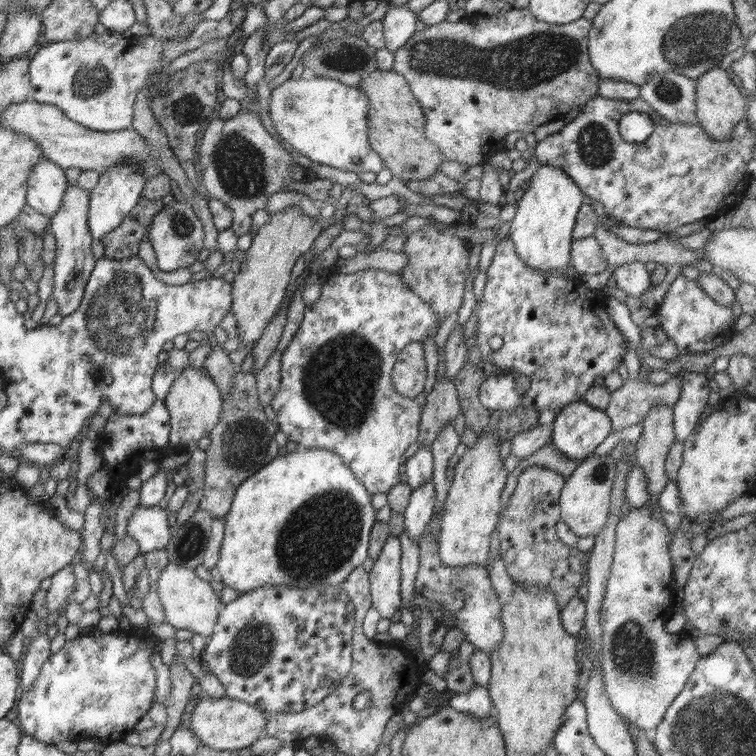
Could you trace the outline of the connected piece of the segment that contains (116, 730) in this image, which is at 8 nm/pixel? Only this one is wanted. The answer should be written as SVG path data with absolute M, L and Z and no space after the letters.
M131 626L130 629L115 629L109 633L101 631L99 628L90 631L87 634L77 635L74 639L67 640L60 650L52 653L44 662L40 676L36 678L36 682L28 690L24 690L18 704L17 723L21 727L21 732L24 735L33 736L40 742L46 744L55 744L57 742L64 742L64 740L80 741L82 739L99 738L102 743L109 744L116 741L122 741L129 733L134 731L134 726L138 724L138 720L152 708L155 702L154 690L156 690L156 672L152 666L152 656L158 652L155 650L155 644L149 635L148 630L141 630L137 627Z

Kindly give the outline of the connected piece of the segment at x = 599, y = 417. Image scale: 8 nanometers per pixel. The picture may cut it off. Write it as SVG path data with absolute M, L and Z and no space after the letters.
M582 401L568 403L556 414L551 443L570 460L581 463L611 432L610 417Z

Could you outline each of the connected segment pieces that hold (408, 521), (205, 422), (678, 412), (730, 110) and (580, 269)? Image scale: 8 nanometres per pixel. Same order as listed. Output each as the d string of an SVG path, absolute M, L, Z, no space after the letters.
M432 481L421 484L418 488L411 489L408 506L403 512L404 533L420 546L420 537L429 520L435 514L434 507L437 501L437 492Z
M186 367L171 384L165 396L165 405L171 419L170 445L183 447L189 454L199 448L198 441L208 436L220 420L223 395L205 368Z
M682 371L679 375L681 378L681 393L678 402L673 406L673 421L676 439L686 440L687 436L692 434L694 428L696 428L696 422L700 420L704 408L708 405L708 395L711 388L708 387L708 379L704 373Z
M719 67L702 74L696 80L695 84L698 125L708 134L711 140L727 142L728 138L732 136L736 124L747 118L749 105L746 105L746 101L744 101L741 92L731 82L729 72L721 70Z
M594 235L573 240L570 256L576 275L600 274L608 268L605 254Z

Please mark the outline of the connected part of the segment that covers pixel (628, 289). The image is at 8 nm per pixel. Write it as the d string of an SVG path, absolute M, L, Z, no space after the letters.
M631 262L617 266L613 271L617 287L628 294L640 298L647 289L651 290L653 286L650 283L650 274L643 262Z

